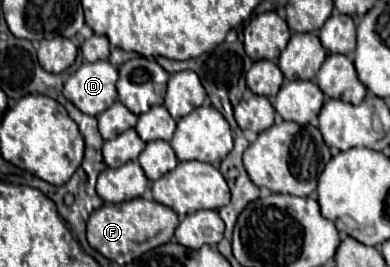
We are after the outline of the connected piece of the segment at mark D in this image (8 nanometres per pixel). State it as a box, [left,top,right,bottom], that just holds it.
[63,60,117,116]

